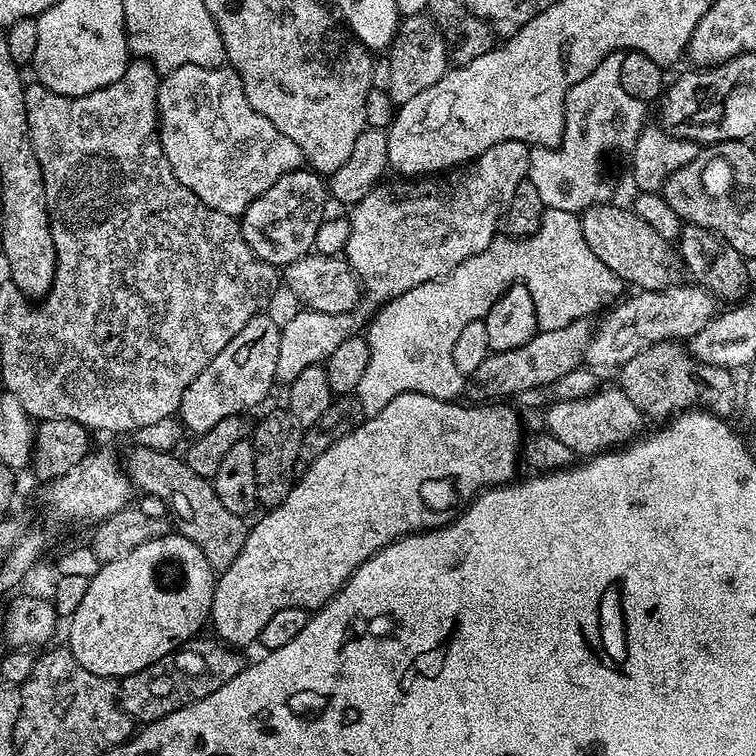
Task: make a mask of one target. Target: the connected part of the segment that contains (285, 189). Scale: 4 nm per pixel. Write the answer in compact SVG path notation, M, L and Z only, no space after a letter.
M301 166L290 174L282 174L266 194L250 202L243 216L239 217L240 229L258 258L268 264L286 266L315 249L316 235L326 219L324 203L329 200L325 177L311 167Z

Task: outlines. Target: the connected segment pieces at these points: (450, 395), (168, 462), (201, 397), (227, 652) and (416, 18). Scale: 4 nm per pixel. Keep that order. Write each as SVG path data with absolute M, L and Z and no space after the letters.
M547 210L540 217L540 228L534 235L519 238L497 235L490 246L482 250L482 254L466 258L462 266L440 280L431 280L422 286L414 286L414 290L406 290L406 294L383 305L377 311L380 313L369 324L367 321L366 339L370 346L370 362L362 374L362 382L358 382L355 390L355 395L362 402L365 417L378 414L378 410L382 410L390 398L398 398L398 394L407 392L455 401L459 397L456 395L465 391L466 380L458 366L454 366L454 342L468 323L483 320L490 306L494 306L494 302L498 302L498 298L512 284L525 284L530 290L536 307L536 327L542 332L562 330L562 326L570 326L570 322L595 317L595 312L603 313L617 303L622 289L622 282L614 270L610 270L610 266L606 266L606 262L602 262L590 248L582 232L580 216L564 210Z
M132 446L128 457L122 460L122 468L141 493L157 496L166 502L174 524L176 519L175 527L180 535L190 538L190 542L194 542L194 546L206 554L206 562L210 562L217 573L222 573L242 550L246 535L245 517L230 514L230 510L222 506L211 479L202 474L194 474L194 470L190 470L190 466L186 466L179 455L172 455L176 454L159 448Z
M261 314L250 318L218 354L214 354L214 362L190 382L186 394L182 394L178 420L192 434L210 430L210 426L218 426L222 418L230 418L248 414L251 408L256 408L268 396L272 383L277 383L278 377L278 346L280 345L281 325L269 314Z
M216 638L200 639L186 641L180 648L166 654L166 658L158 658L158 662L146 666L146 670L138 670L119 681L120 705L133 721L145 725L158 718L166 718L166 714L182 710L182 706L198 702L198 698L206 698L206 694L214 694L218 686L226 686L234 674L246 667L246 660L240 657L243 655L237 649Z
M419 12L413 16L401 19L396 28L396 36L392 40L392 47L387 49L388 81L386 87L390 98L398 106L410 102L414 94L422 94L422 90L430 90L438 78L442 78L450 67L448 47L442 38L440 28L432 17Z

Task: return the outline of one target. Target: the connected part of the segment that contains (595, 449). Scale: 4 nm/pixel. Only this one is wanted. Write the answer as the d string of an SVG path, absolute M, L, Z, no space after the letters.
M618 386L604 388L593 396L580 396L577 400L560 400L549 406L544 420L548 423L545 424L547 431L558 438L558 442L570 446L570 450L580 458L623 446L637 439L642 432L642 417L638 406L634 406L634 402L630 402L630 398L626 398Z

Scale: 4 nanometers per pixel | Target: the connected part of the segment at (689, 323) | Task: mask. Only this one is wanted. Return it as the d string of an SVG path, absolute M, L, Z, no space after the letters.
M682 282L674 288L653 292L636 290L631 294L633 296L625 295L619 303L605 311L602 316L604 321L595 325L586 357L589 365L605 364L606 367L615 369L630 362L634 354L663 340L687 341L698 334L702 326L712 321L718 312L716 297L692 282Z

